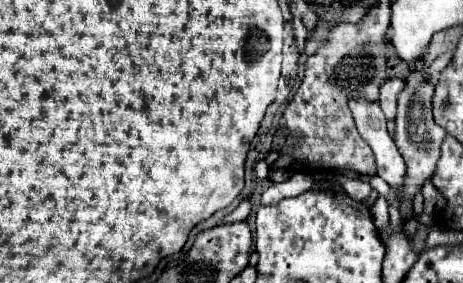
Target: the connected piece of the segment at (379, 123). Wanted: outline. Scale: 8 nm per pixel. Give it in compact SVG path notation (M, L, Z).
M360 98L350 100L350 108L356 120L356 128L364 142L372 148L378 176L388 182L390 188L400 192L406 178L406 162L398 152L394 140L386 132L386 118L378 106L378 102L366 102Z

